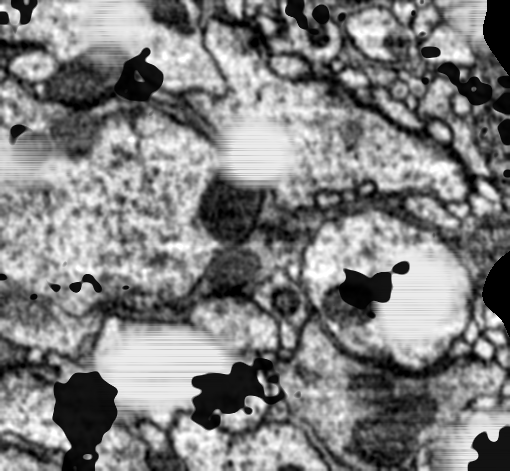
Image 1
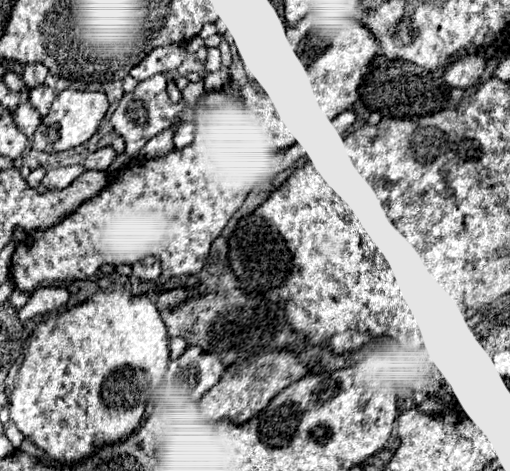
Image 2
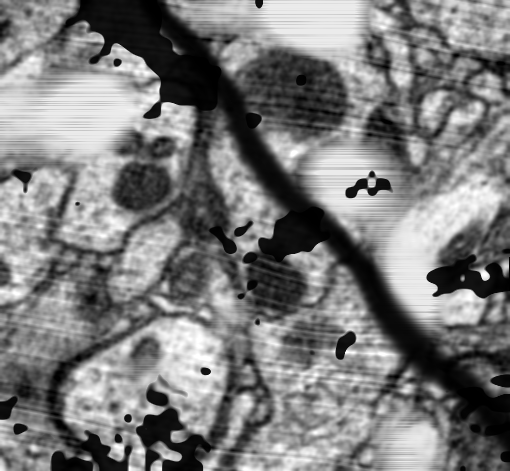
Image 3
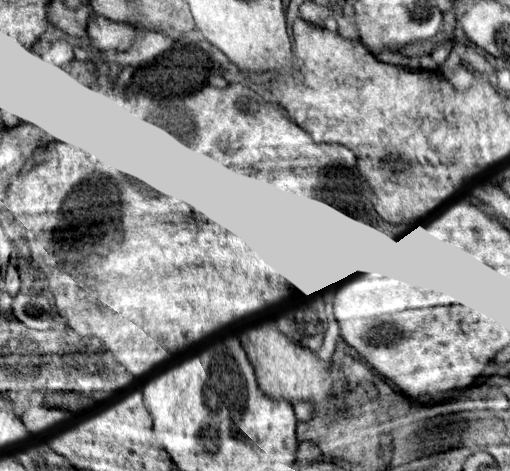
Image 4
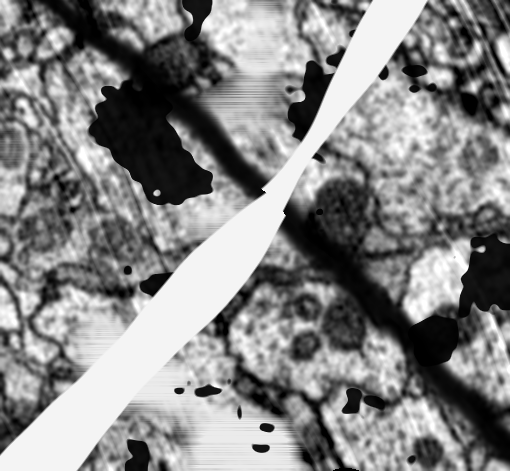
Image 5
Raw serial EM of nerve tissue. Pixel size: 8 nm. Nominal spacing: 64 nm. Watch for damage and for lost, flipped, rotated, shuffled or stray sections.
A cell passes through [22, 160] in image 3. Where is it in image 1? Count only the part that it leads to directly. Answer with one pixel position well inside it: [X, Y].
[166, 466]

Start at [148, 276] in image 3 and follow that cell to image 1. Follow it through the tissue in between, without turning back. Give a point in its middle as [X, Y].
[235, 324]

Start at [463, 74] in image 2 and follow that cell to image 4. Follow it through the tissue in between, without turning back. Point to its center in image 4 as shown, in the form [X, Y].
[147, 44]

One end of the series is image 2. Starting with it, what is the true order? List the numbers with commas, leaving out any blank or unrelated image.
2, 1, 5, 4, 3

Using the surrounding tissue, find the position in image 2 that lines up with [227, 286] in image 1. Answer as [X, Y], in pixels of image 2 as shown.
[256, 347]

